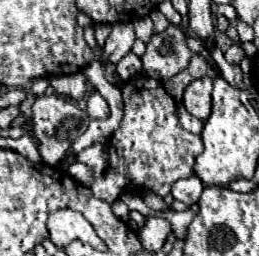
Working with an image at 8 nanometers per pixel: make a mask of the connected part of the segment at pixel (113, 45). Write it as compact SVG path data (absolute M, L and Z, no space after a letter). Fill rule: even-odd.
M115 23L111 27L111 33L103 45L103 65L117 65L125 53L131 51L135 41L133 25L131 23Z

